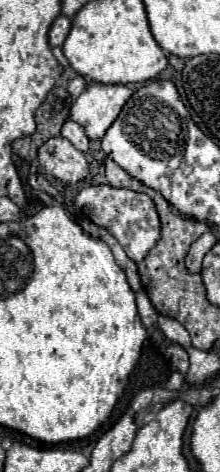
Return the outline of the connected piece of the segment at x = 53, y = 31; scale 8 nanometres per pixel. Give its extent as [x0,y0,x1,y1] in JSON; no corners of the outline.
[48,16,72,48]

